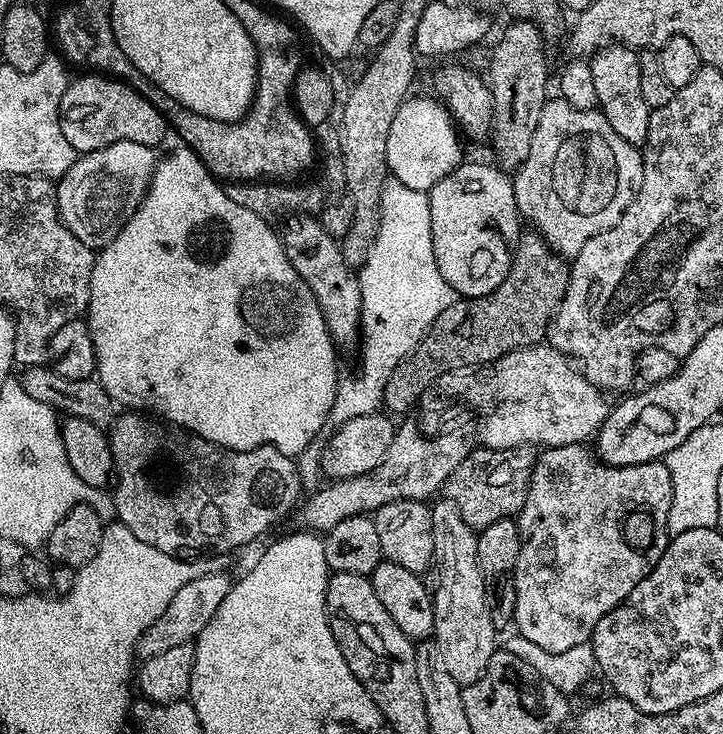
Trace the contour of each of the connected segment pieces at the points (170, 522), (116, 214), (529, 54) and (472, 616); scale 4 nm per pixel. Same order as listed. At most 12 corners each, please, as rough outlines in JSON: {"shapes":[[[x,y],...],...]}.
{"shapes":[[[128,410],[114,516],[181,558],[270,531],[302,485],[230,450]],[[156,148],[85,152],[56,210],[93,250],[117,239],[156,173]],[[512,20],[492,48],[495,163],[526,162],[549,99],[545,37]],[[431,509],[434,639],[463,686],[498,650],[477,533]]]}

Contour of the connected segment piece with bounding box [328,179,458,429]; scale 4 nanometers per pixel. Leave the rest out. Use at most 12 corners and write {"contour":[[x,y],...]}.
{"contour":[[384,185],[358,269],[360,365],[333,429],[381,411],[390,374],[458,298],[428,193]]}

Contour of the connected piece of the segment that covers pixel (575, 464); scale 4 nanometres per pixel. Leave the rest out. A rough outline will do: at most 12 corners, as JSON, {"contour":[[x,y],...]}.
{"contour":[[544,448],[514,628],[556,655],[654,570],[664,460]]}

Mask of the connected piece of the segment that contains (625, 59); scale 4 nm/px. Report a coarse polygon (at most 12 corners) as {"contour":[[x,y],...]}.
{"contour":[[608,42],[591,53],[598,110],[643,146],[650,109],[639,55]]}

